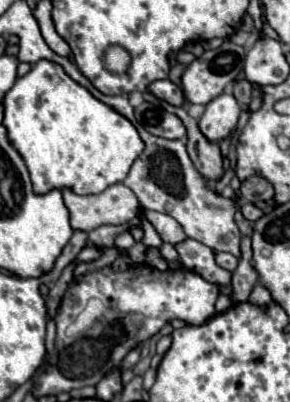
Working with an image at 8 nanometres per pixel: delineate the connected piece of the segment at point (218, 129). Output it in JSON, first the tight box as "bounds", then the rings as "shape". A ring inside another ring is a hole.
{"bounds":[198,93,240,143],"shape":[[[222,93],[206,105],[206,111],[204,111],[202,119],[198,121],[198,127],[208,141],[220,143],[236,127],[238,115],[240,115],[240,105],[234,99],[234,95]]]}

